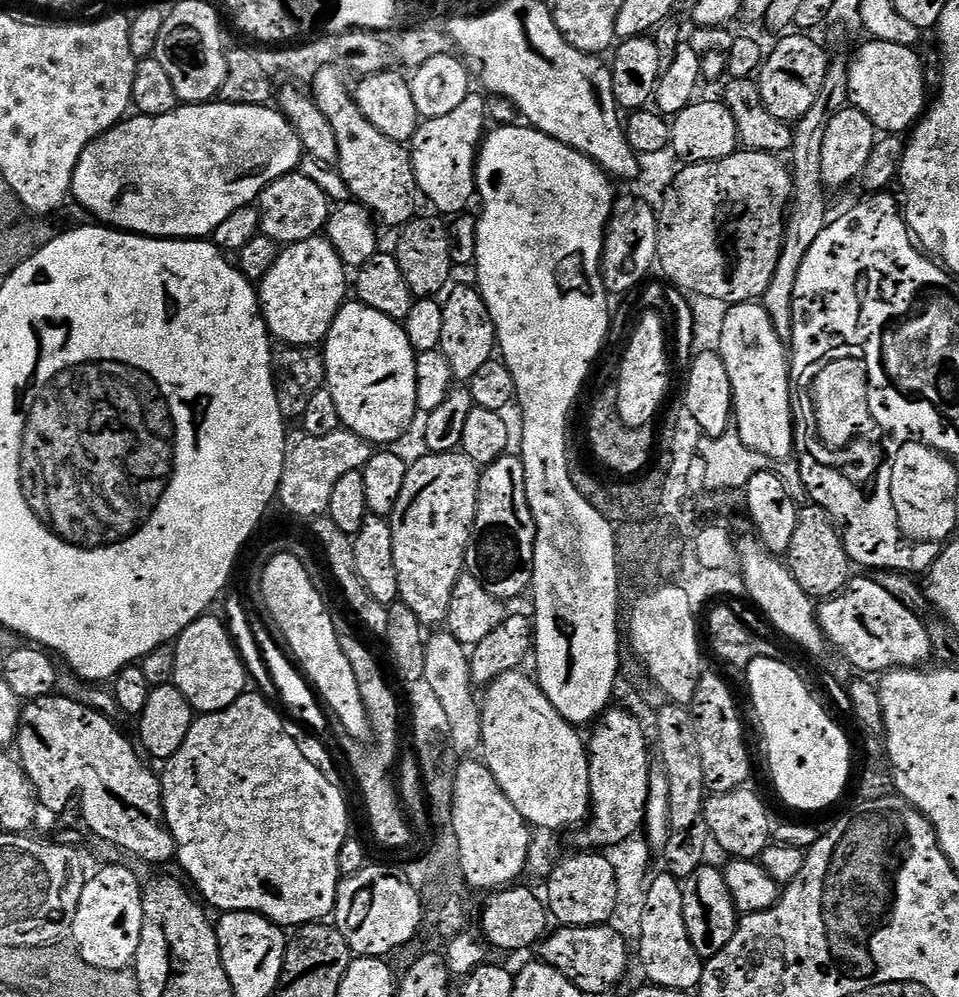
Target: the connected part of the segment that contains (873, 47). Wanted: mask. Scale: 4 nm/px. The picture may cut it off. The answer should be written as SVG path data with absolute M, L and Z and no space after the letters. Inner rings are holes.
M876 39L866 43L850 56L847 103L880 134L907 133L926 110L924 68L911 47Z

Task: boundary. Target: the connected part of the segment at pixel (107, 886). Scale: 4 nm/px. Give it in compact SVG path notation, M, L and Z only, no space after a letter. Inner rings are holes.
M106 866L85 881L70 921L71 941L84 962L102 971L127 969L135 959L141 940L143 885L124 866Z

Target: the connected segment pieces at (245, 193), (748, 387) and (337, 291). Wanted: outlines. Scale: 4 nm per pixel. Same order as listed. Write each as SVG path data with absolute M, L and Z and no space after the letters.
M207 102L176 106L172 111L161 116L136 114L131 118L125 118L119 124L115 124L110 131L105 132L103 136L91 140L86 146L86 150L82 150L76 163L76 169L72 174L71 199L73 201L76 199L92 215L89 217L95 218L101 225L119 228L122 232L165 240L199 240L211 237L215 229L226 221L226 218L230 218L240 208L249 207L263 192L266 185L297 171L302 160L300 140L297 139L295 129L292 128L289 121L277 109L276 112L272 106Z
M749 302L729 307L725 320L718 325L718 353L728 375L730 416L734 428L736 424L739 447L765 458L790 448L789 377L786 375L786 349L777 327L767 319L759 320L754 305Z
M313 238L285 247L263 280L259 281L258 304L262 309L263 323L275 339L277 336L281 340L281 345L319 345L327 333L328 325L336 317L336 311L345 303L345 265L335 249L321 240Z

